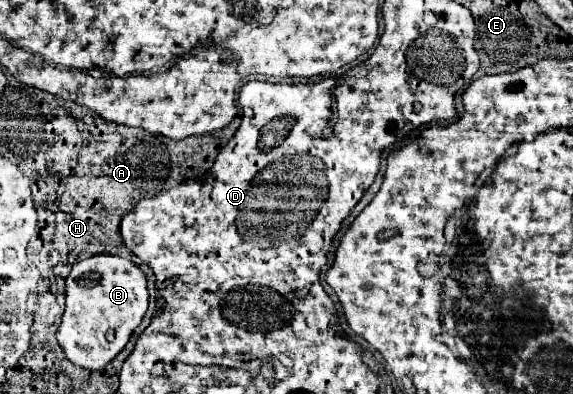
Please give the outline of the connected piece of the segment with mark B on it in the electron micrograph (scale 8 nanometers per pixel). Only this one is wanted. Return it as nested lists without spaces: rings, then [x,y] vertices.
[[[92,255],[78,261],[66,279],[66,311],[58,341],[66,357],[84,369],[102,369],[128,343],[148,309],[146,275],[140,265],[116,255]]]

